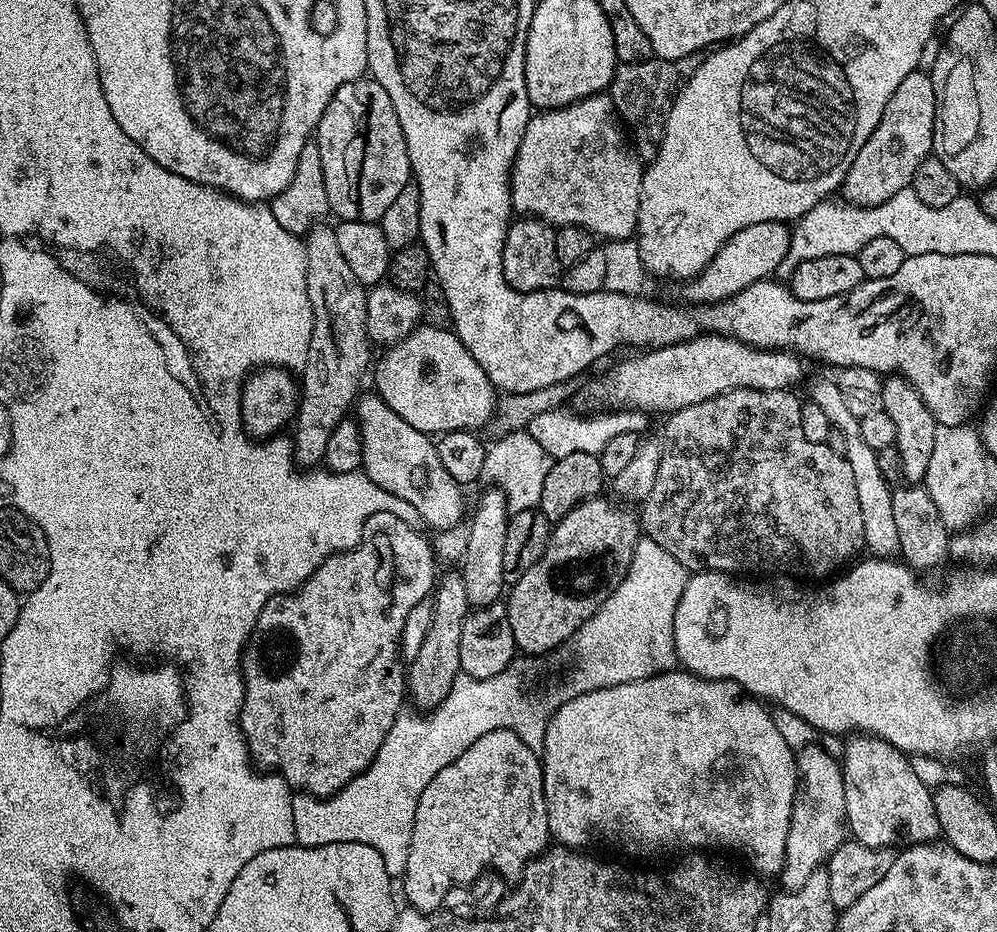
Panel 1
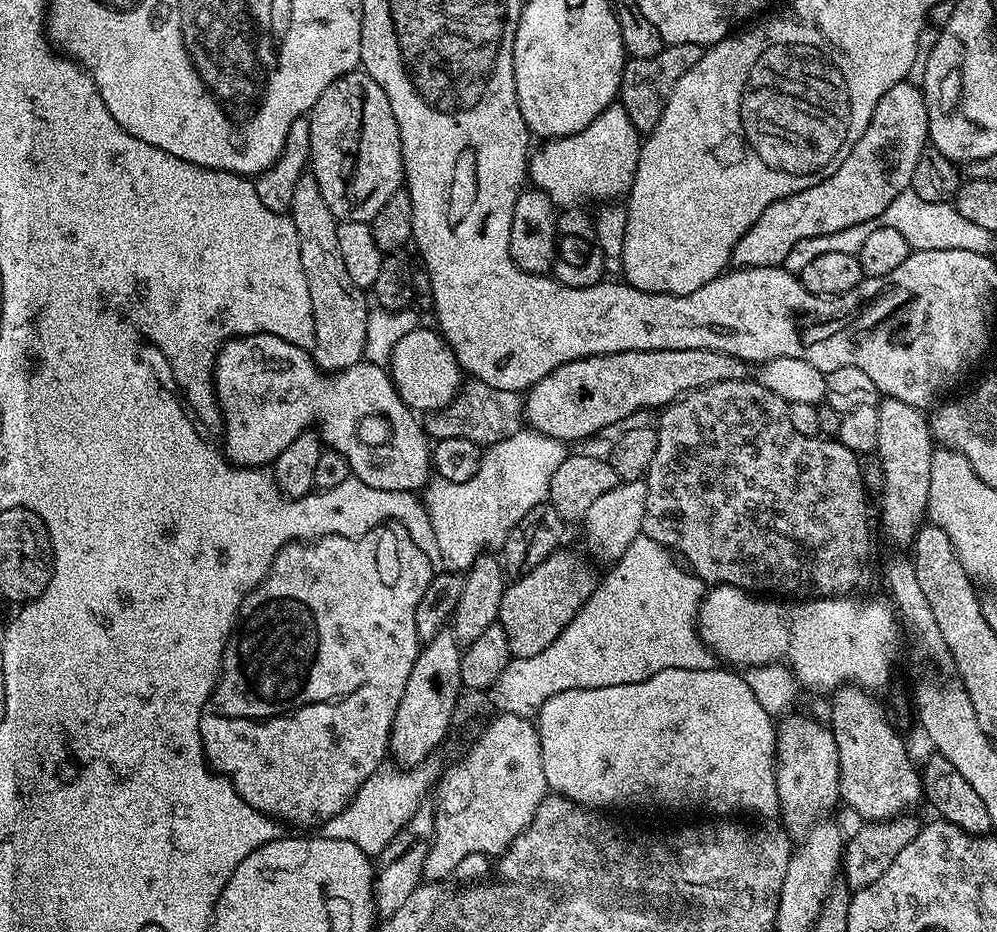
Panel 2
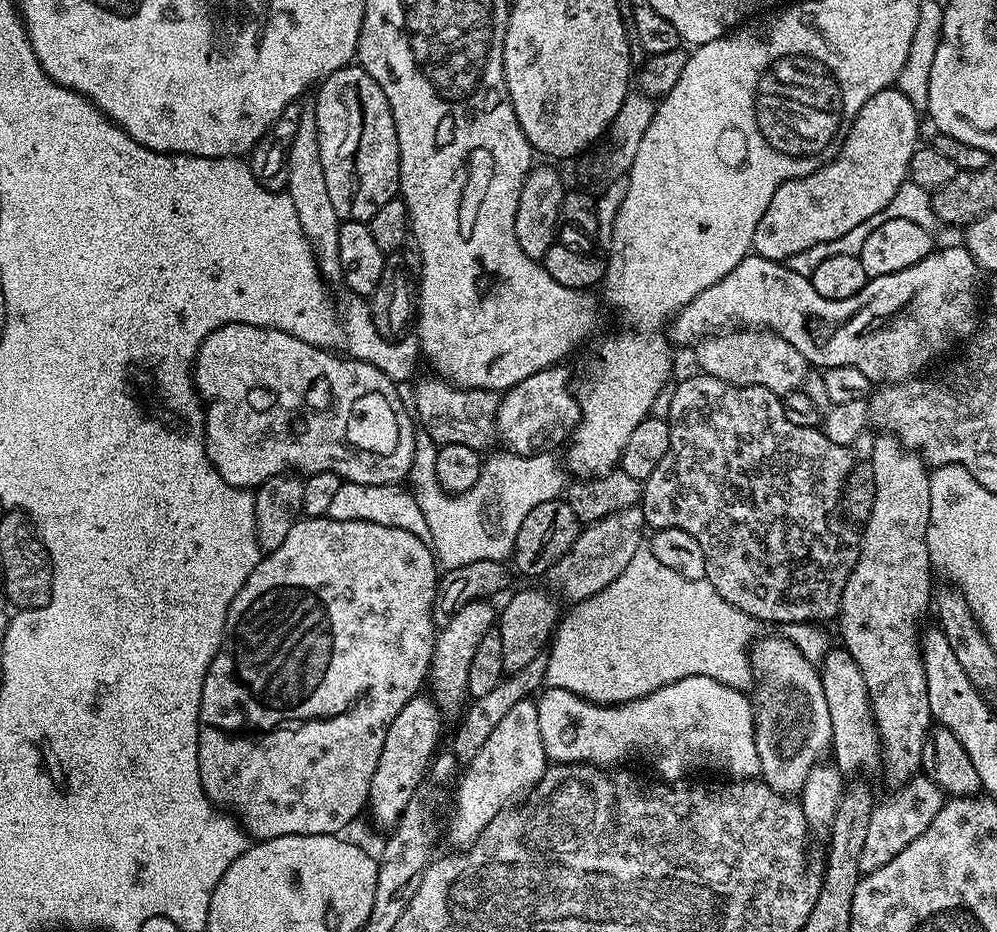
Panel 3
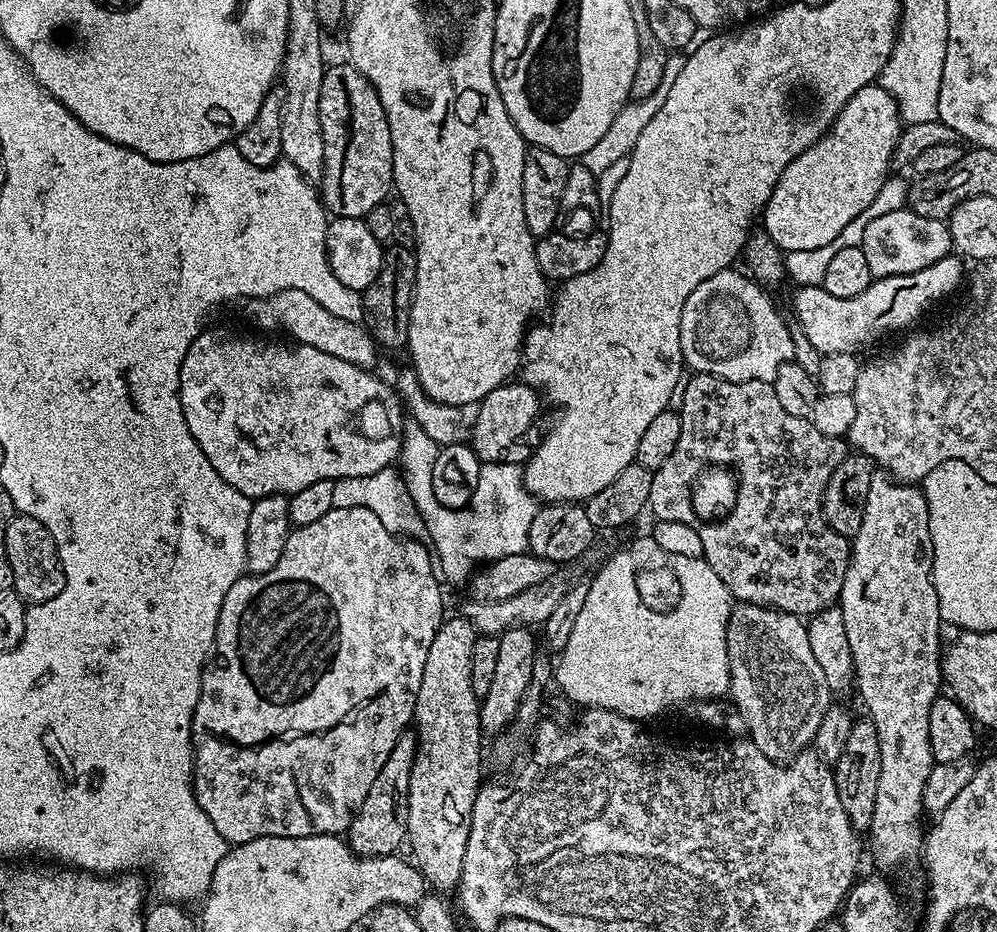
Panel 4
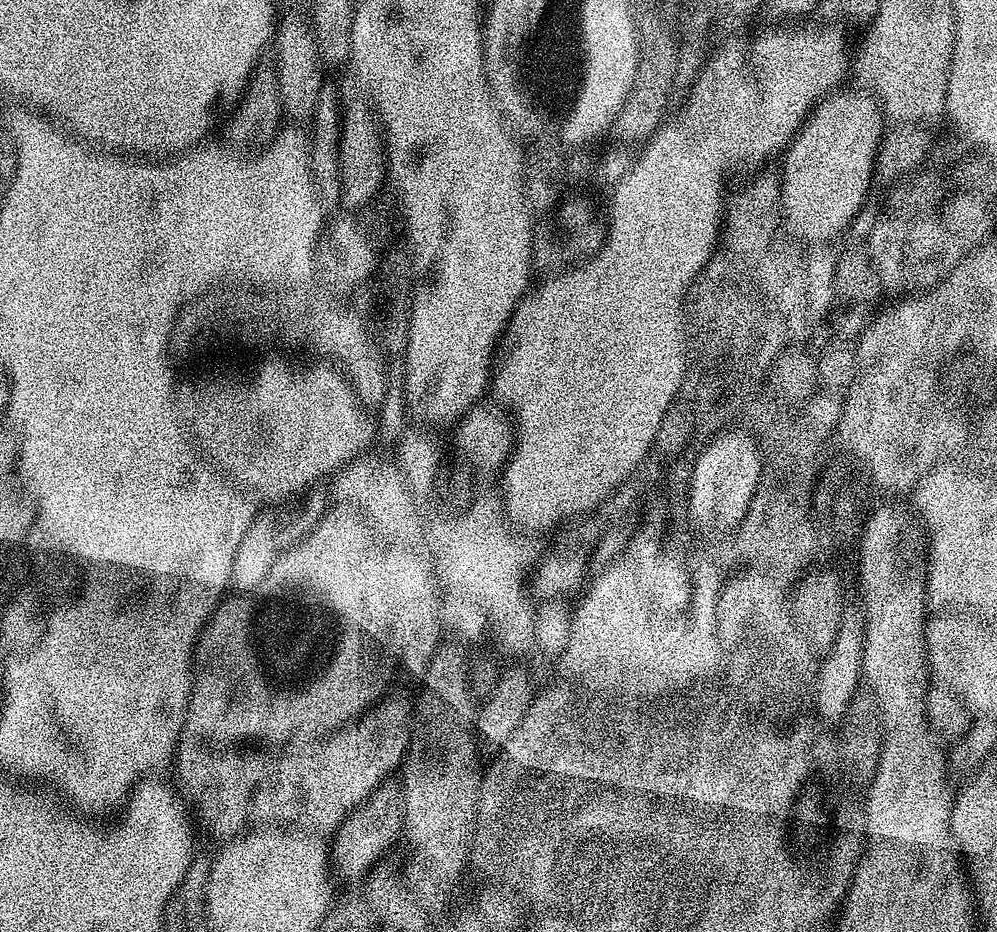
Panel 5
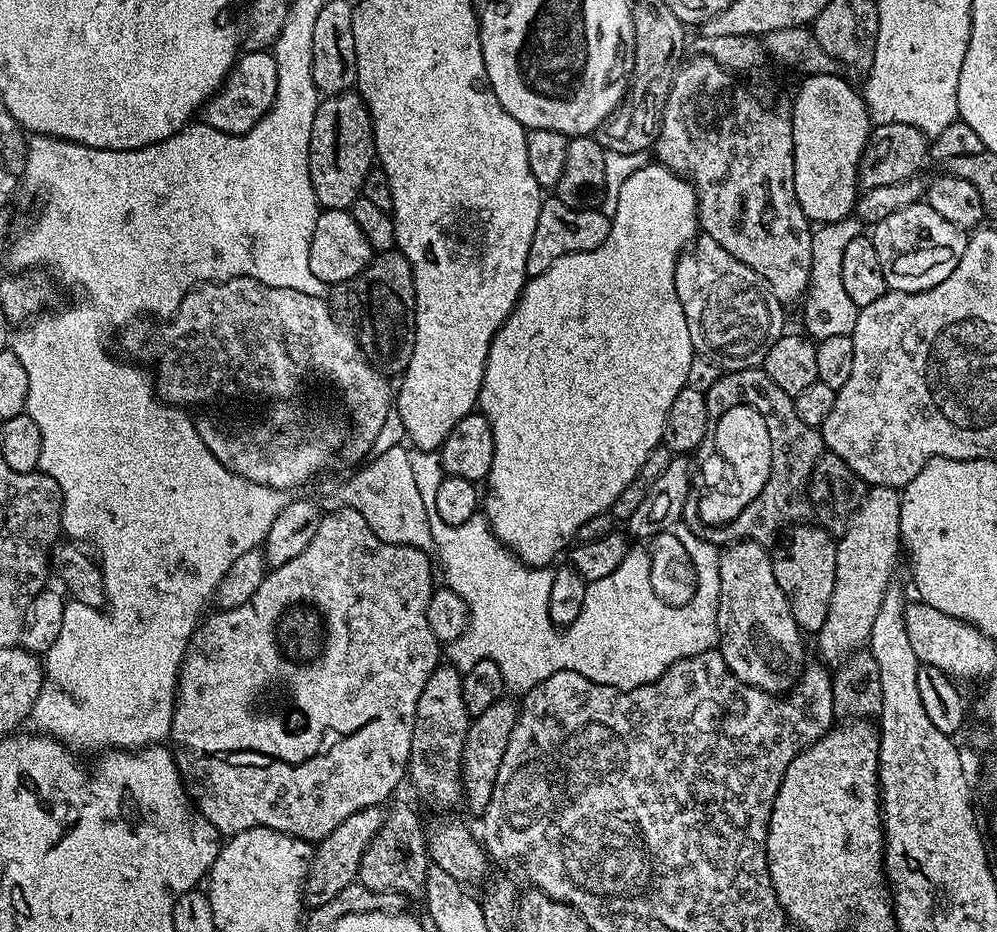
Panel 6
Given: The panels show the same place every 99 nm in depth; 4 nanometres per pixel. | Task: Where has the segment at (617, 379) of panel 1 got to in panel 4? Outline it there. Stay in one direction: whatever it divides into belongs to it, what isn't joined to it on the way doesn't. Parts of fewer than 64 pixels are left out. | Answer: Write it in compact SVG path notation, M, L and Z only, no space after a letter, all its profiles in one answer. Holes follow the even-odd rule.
M505 382L479 402L478 418L472 430L470 443L481 465L518 464L523 465L532 455L534 448L528 445L528 431L536 420L536 411L542 405L536 389L523 382Z

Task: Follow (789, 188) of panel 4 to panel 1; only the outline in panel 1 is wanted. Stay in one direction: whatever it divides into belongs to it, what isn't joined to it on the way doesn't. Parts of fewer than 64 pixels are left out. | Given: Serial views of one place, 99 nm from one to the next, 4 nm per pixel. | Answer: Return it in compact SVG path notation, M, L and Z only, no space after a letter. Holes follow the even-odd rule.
M919 70L906 74L906 78L898 82L898 90L890 94L890 102L886 102L886 110L882 110L874 134L870 134L862 150L858 150L858 158L854 158L842 185L843 199L860 208L869 208L894 198L898 190L909 187L914 170L918 170L932 152L935 121L936 95L931 75ZM783 220L754 222L754 226L738 230L738 234L731 236L718 250L718 254L714 254L711 262L683 285L684 296L688 299L685 301L692 306L717 304L719 300L732 299L754 282L769 279L778 270L778 262L786 258L791 237L792 229Z

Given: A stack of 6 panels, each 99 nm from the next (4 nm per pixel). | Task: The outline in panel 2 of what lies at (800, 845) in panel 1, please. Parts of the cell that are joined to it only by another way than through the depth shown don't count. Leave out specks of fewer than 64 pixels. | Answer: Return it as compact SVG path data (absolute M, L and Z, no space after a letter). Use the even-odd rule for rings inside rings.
M788 714L779 721L776 734L776 793L778 794L779 819L784 819L783 831L789 837L802 838L821 819L823 812L831 810L840 800L840 767L838 766L838 746L834 742L831 727L803 720L800 716Z

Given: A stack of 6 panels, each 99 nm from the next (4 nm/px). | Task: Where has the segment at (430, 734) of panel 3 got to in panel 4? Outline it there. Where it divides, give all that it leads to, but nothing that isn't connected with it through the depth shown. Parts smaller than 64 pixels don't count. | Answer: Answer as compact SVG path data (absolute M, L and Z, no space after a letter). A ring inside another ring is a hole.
M406 730L394 742L394 750L390 750L390 758L378 770L378 778L374 778L374 786L370 786L370 794L366 794L366 802L357 810L352 825L346 833L346 843L356 856L390 856L401 851L408 838L408 799L410 798L410 770L414 766L416 753L415 731Z

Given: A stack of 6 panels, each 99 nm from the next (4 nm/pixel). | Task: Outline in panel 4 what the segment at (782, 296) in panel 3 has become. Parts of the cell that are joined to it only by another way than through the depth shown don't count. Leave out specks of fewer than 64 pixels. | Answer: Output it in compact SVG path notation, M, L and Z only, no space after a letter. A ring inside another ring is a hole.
M949 254L943 256L934 266L918 270L914 274L873 279L872 284L866 286L862 294L858 294L858 298L834 298L834 294L826 294L822 286L797 287L792 304L796 307L799 331L806 334L810 346L814 346L814 350L818 350L821 356L863 353L863 348L878 343L883 336L888 336L891 332L903 333L916 326L911 324L918 323L927 314L928 308L934 307L943 296L950 295L959 284L961 287L966 276L964 267L965 261L959 255Z

